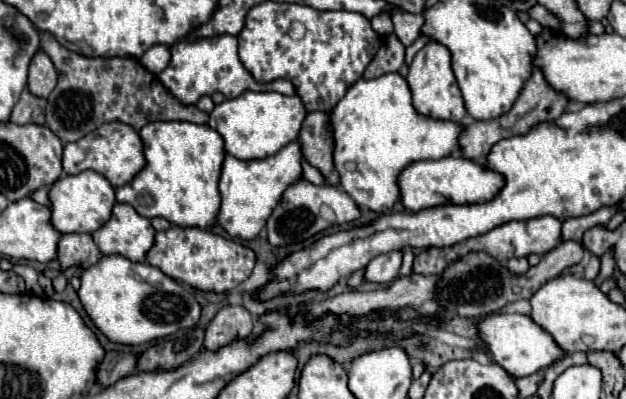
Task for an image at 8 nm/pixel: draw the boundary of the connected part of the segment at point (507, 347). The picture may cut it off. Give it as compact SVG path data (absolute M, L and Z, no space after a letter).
M494 313L480 321L480 337L488 343L488 353L492 359L510 375L514 377L526 377L532 373L538 373L556 361L566 357L566 351L554 343L554 337L548 331L542 331L528 315L518 313Z

